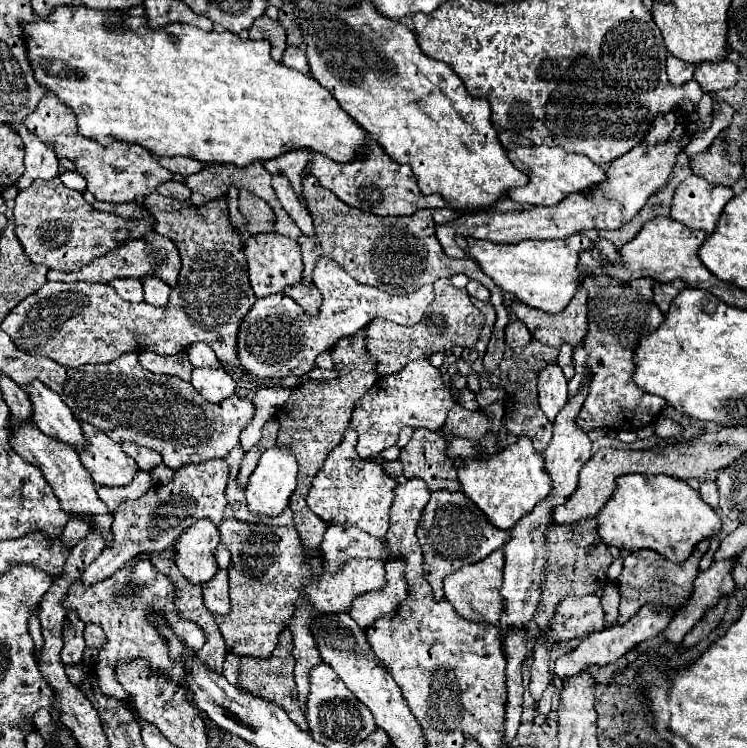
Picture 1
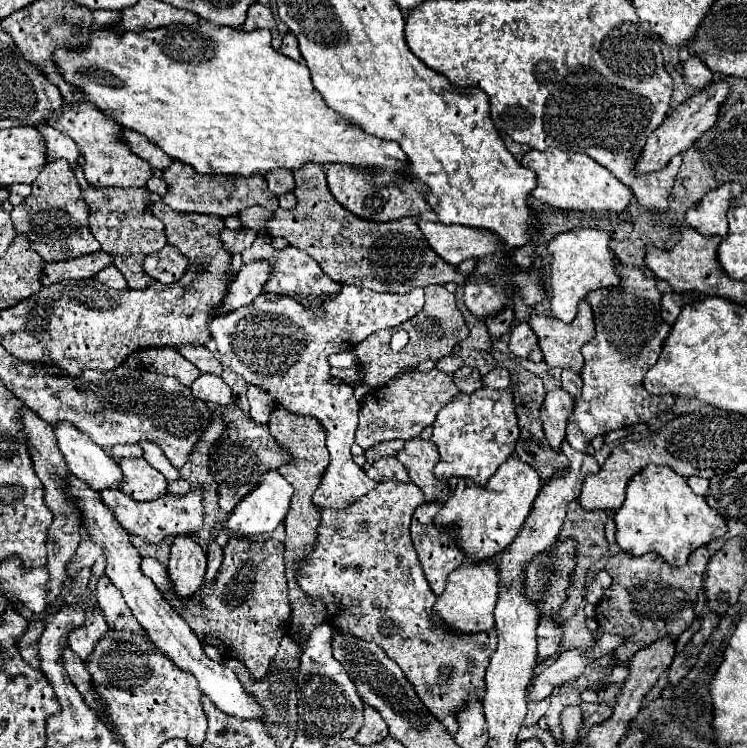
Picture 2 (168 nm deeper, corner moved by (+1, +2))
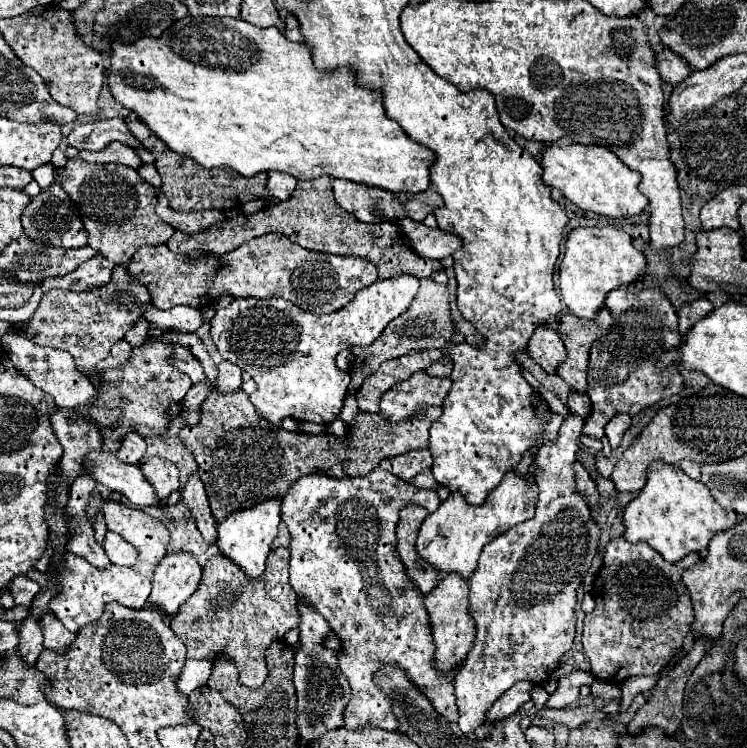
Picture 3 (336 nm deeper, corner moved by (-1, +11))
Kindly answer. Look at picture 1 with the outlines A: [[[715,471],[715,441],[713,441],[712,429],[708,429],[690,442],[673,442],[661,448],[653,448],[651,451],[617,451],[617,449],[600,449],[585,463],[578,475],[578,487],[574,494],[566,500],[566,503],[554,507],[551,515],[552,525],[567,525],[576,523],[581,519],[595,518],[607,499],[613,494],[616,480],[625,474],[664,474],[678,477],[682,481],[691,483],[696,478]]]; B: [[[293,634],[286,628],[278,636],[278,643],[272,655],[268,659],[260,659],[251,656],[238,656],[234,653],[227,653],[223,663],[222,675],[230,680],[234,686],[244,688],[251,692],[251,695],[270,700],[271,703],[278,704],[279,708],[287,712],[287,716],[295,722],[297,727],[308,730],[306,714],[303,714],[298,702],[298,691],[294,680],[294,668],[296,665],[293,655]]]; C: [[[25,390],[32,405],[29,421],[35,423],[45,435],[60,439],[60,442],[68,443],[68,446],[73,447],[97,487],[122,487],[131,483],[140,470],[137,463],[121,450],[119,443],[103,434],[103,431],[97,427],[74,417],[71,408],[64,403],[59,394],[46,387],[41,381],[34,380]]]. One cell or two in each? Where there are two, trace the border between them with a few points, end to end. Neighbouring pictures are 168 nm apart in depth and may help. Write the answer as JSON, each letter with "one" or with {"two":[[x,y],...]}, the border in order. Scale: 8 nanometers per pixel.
{"A":"one","B":{"two":[[240,656],[237,677],[240,686]]},"C":{"two":[[79,420],[78,423],[85,438],[85,443],[73,447]]}}

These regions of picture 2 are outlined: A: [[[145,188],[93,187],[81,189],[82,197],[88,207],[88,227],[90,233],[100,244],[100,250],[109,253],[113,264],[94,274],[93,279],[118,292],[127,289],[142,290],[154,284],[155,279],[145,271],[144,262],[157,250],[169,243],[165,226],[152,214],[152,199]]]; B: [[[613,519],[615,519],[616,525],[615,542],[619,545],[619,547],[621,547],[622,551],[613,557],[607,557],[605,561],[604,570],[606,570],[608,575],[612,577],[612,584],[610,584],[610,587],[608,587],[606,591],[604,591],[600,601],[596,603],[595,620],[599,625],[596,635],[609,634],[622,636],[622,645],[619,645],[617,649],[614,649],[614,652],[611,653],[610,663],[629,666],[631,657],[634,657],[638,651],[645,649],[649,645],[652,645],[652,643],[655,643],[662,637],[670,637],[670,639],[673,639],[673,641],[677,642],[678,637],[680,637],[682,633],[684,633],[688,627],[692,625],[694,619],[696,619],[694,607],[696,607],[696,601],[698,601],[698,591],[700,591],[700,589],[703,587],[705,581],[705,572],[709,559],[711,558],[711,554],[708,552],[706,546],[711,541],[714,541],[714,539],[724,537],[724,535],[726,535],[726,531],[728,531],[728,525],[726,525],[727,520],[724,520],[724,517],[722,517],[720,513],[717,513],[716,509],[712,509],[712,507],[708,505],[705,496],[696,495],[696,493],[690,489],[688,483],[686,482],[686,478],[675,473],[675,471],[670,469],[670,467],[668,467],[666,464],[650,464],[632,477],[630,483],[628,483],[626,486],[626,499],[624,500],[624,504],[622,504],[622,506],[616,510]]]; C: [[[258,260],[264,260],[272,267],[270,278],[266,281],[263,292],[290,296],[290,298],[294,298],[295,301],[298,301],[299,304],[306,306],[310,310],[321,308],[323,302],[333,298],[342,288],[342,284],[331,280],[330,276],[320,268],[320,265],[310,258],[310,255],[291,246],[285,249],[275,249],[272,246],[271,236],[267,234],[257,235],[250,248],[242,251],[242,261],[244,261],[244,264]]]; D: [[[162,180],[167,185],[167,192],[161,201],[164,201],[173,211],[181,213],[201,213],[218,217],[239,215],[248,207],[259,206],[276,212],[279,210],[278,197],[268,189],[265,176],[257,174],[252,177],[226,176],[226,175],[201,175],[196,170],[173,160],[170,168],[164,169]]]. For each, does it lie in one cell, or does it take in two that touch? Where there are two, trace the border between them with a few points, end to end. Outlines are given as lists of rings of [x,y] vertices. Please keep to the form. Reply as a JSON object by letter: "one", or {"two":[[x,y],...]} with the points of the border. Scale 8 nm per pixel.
{"A":{"two":[[112,264],[125,279],[129,288]]},"B":{"two":[[705,546],[696,548],[681,566],[670,565],[655,552],[635,555],[622,551]]},"C":"one","D":"one"}

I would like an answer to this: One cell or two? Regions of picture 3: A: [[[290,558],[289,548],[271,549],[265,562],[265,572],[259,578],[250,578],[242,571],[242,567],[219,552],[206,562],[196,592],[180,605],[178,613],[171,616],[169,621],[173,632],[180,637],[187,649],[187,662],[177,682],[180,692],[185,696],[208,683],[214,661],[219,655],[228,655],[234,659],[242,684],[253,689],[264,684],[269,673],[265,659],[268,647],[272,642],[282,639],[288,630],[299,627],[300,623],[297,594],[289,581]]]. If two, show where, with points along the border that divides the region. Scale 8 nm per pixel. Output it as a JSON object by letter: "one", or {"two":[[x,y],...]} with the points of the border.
{"A":{"two":[[217,656],[214,653],[199,659],[187,659]]}}

